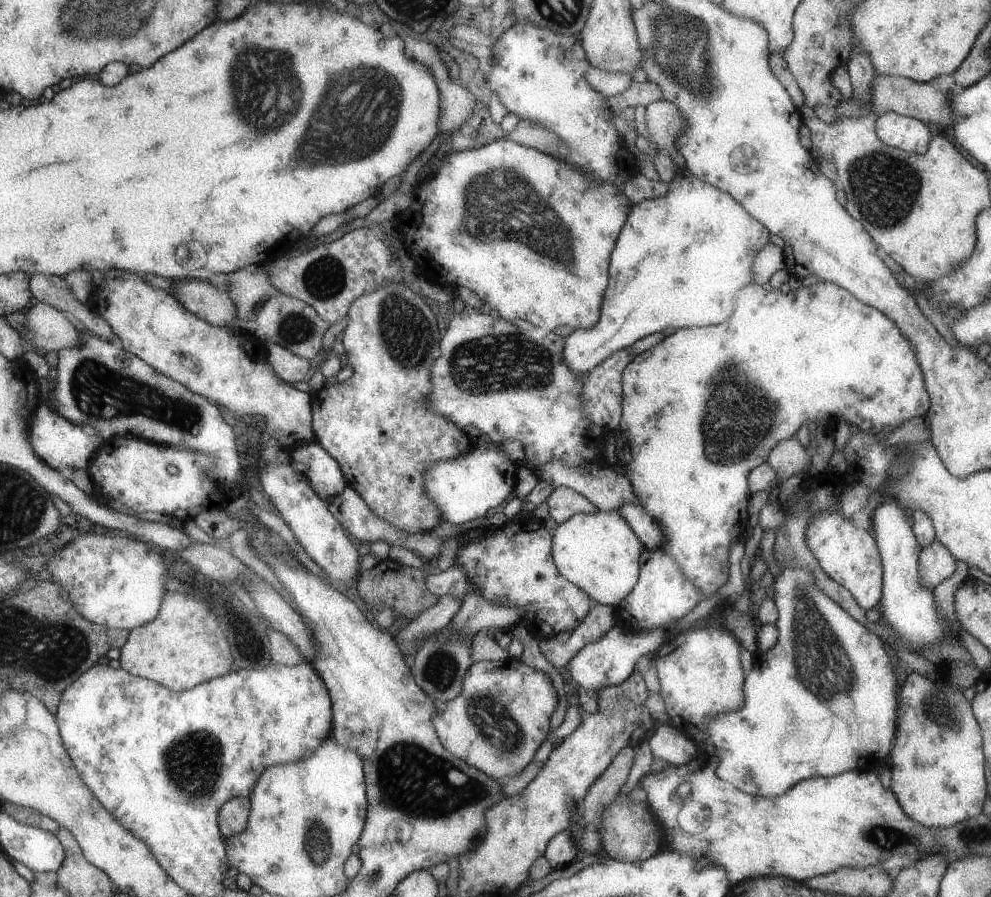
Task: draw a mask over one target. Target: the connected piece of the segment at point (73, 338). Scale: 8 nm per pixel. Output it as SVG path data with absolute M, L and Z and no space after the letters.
M34 301L26 312L24 340L35 349L59 352L76 347L82 339L83 326L65 312L39 301Z

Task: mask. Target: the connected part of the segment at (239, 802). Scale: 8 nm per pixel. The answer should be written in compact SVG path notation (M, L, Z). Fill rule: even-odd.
M232 797L219 811L219 830L222 839L233 837L247 828L250 801L247 797Z

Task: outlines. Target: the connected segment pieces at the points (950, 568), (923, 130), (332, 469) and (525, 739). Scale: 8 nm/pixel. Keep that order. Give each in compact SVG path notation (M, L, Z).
M937 540L920 548L919 572L925 585L936 587L943 580L948 579L954 570L955 560L949 550Z
M888 111L876 119L875 132L880 142L905 153L924 154L931 141L931 132L923 122Z
M314 441L298 444L289 454L291 461L307 466L307 470L303 474L308 479L312 490L321 499L327 501L346 488L347 480L344 478L339 464Z
M517 658L501 661L473 663L465 672L461 691L449 701L442 702L436 716L432 718L440 743L451 754L468 766L475 767L492 780L514 776L533 761L534 754L548 733L549 719L557 707L557 692L551 678L542 671L534 670Z

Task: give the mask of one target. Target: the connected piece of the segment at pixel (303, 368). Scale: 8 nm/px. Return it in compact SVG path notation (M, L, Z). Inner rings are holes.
M268 341L268 364L275 368L275 373L280 380L297 382L305 378L311 364L303 358L294 356L289 350Z

